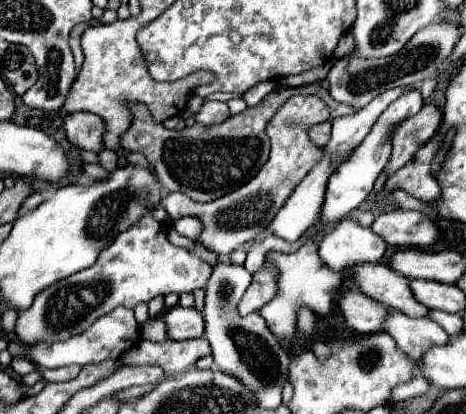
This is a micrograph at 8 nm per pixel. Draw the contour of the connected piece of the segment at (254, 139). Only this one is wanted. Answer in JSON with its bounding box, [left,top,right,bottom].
[122,84,356,202]

